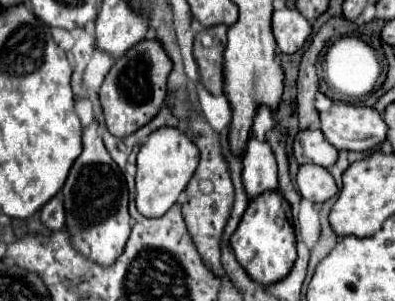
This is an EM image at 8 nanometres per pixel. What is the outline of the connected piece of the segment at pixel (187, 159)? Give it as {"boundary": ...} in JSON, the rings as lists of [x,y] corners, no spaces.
{"boundary":[[[160,128],[148,136],[138,152],[136,172],[136,208],[146,218],[162,216],[184,192],[198,166],[198,148],[178,128]]]}

